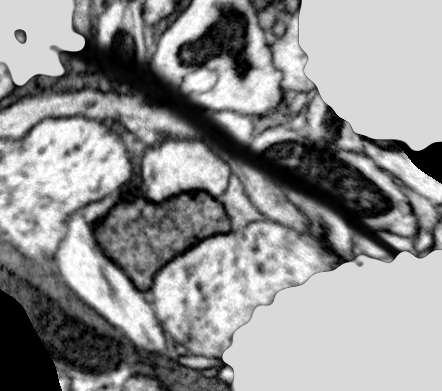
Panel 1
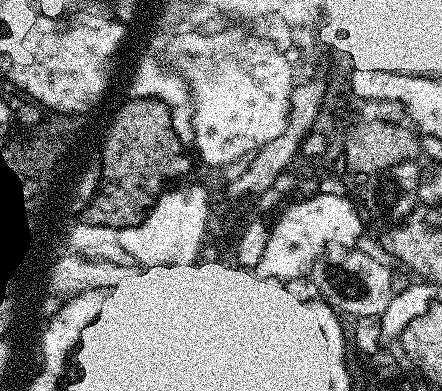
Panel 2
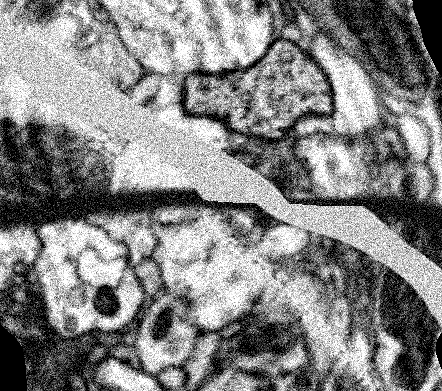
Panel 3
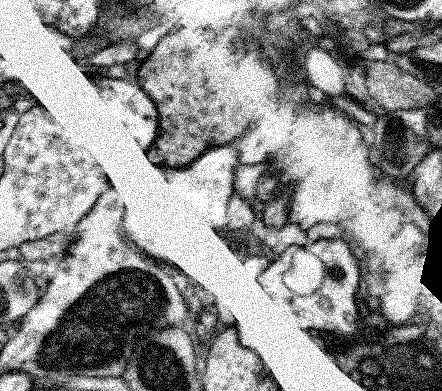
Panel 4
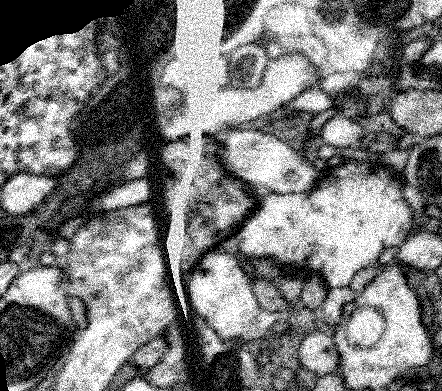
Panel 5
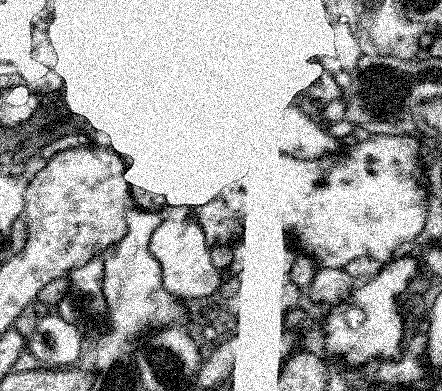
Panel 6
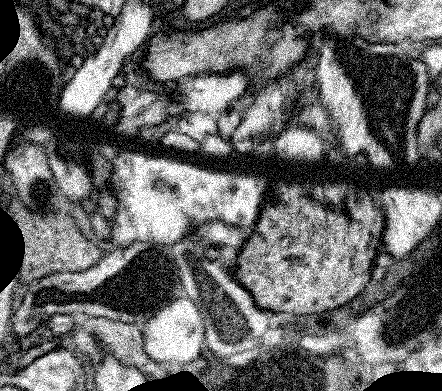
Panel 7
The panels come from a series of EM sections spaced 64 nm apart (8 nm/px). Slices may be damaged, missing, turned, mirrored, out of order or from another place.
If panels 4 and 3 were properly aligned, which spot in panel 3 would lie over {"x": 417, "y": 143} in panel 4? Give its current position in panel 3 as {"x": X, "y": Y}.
{"x": 266, "y": 367}

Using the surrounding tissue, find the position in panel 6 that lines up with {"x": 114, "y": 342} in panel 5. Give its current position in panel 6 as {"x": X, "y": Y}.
{"x": 38, "y": 269}

